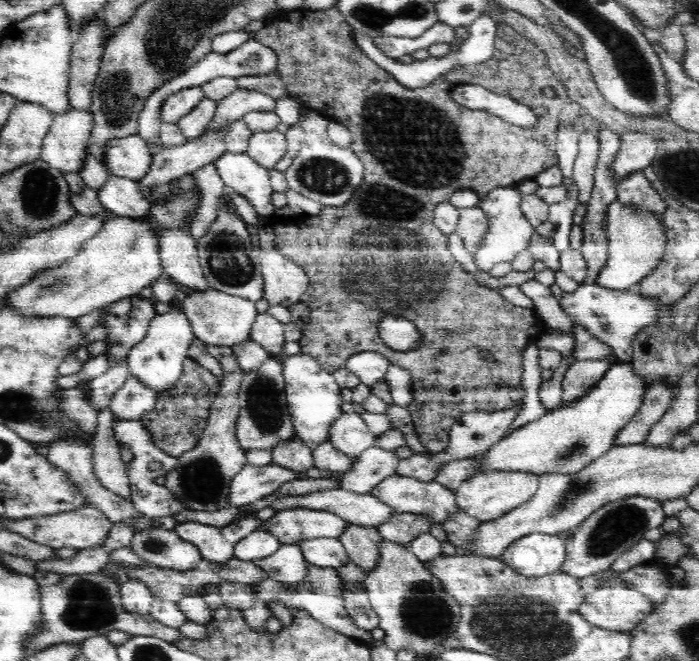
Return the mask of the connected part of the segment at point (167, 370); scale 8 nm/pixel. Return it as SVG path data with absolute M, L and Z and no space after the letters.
M172 309L170 312L156 315L151 321L146 336L135 344L127 354L127 363L131 374L157 393L168 390L180 378L183 362L188 357L188 347L195 334L190 321L183 311Z

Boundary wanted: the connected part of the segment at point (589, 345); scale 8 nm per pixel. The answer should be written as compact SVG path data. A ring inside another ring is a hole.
M580 323L573 324L573 335L576 339L574 346L574 362L580 360L606 360L606 362L616 363L616 353L614 349L600 341L598 337L592 336L590 331L586 331Z

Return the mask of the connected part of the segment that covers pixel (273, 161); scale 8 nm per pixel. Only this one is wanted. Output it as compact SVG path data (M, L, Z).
M274 130L254 133L245 154L250 155L254 162L270 169L282 160L286 152L287 139L280 132Z

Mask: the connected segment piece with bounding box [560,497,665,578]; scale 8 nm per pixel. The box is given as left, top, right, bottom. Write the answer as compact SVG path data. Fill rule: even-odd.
M628 497L610 502L569 530L569 536L565 540L566 561L560 571L576 578L584 578L607 570L626 550L644 539L646 530L662 526L664 519L663 502L651 498Z

